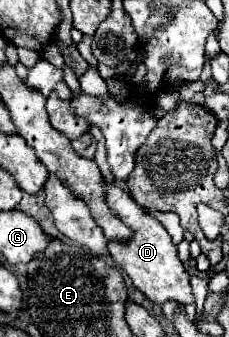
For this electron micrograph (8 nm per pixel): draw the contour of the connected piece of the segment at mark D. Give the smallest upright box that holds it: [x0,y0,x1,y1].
[105,181,195,303]

